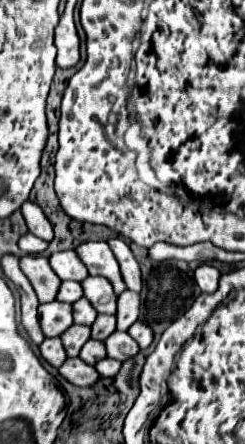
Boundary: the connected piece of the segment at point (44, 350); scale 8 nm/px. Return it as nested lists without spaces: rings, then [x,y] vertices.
[[[59,337],[45,339],[45,341],[39,345],[39,351],[41,351],[41,357],[43,357],[49,365],[53,365],[53,367],[61,367],[63,361],[67,359],[65,349],[63,349]]]

